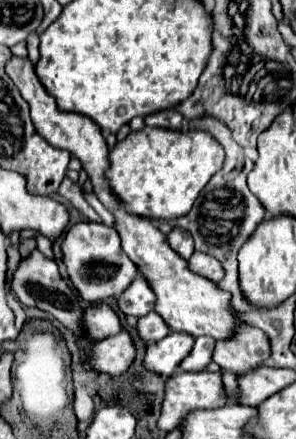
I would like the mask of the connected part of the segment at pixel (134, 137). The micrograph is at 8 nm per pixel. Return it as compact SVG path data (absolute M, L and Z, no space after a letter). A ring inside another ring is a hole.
M145 126L139 132L129 132L123 142L109 154L111 166L107 170L111 190L127 204L131 214L147 218L181 218L185 216L199 192L221 170L225 162L223 146L203 130L177 134L173 130L161 130Z

